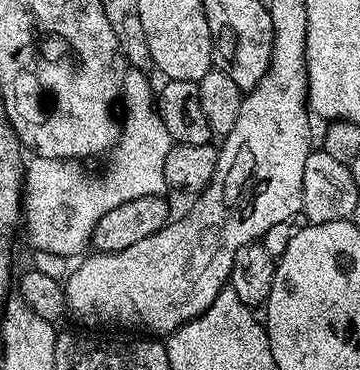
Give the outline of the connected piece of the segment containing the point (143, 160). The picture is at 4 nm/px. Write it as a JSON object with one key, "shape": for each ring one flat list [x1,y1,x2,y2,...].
{"shape":[[130,69,122,79,121,102,124,107,126,103,126,119,124,115,120,123,118,142,108,155,108,173,102,178,92,177,77,160,33,156,32,161,27,162,26,181,23,186,24,231,26,227,26,235,36,250,43,251,46,255,81,256,81,251,90,247,90,235,96,229,96,221,100,221,100,217,104,217,110,209,138,197,167,194,164,157,168,157,172,142,156,106,156,87,150,84,148,76,150,75,145,70]]}

